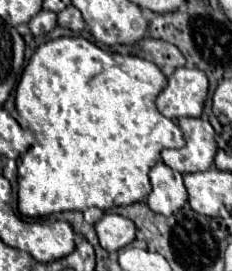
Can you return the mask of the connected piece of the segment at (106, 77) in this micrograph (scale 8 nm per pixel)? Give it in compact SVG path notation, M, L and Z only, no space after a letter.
M81 36L57 38L57 40L49 40L43 46L39 46L37 52L31 56L29 64L25 66L23 76L17 84L17 112L19 112L21 118L27 120L29 130L33 132L33 136L37 140L37 146L29 148L17 162L17 168L19 168L19 192L17 192L19 194L19 206L17 208L19 208L19 212L23 216L29 216L29 218L41 218L41 216L49 216L49 214L55 214L55 212L75 210L83 212L91 206L97 206L101 210L109 210L113 206L127 206L127 204L135 204L135 202L141 202L143 198L147 198L149 192L151 192L149 170L159 162L161 150L181 148L185 144L181 128L173 120L165 118L155 106L155 98L165 88L165 82L167 82L167 78L163 76L163 72L153 62L143 60L139 56L121 56L121 54L115 54L115 52L101 50L93 42L89 42Z

